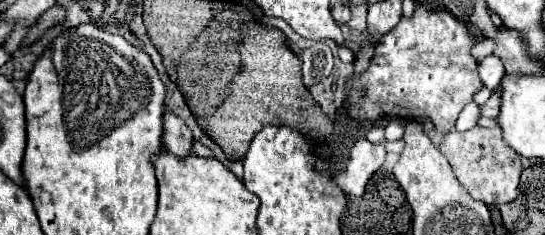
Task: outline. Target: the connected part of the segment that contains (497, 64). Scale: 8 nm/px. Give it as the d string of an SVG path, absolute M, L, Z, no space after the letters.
M486 57L478 63L478 75L484 87L488 87L490 91L496 91L504 77L504 65L498 57Z

